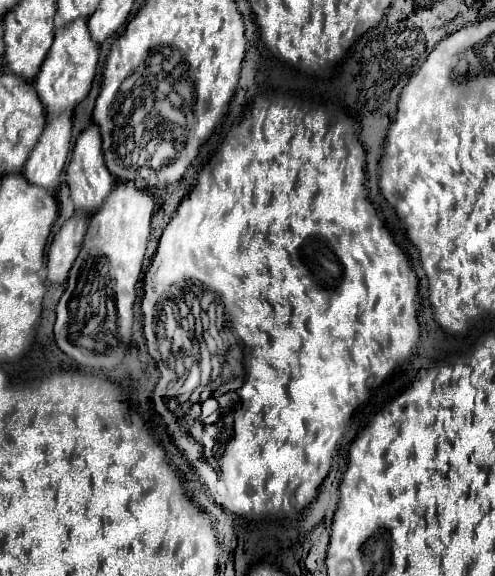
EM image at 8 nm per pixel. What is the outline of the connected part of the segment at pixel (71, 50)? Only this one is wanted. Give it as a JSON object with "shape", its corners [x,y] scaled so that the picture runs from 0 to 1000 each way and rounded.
{"shape":[[[160,30],[147,43],[115,43],[107,78],[67,141],[83,179],[99,200],[119,200],[131,189],[147,189],[160,175],[168,175],[188,148],[192,120],[200,102],[200,78],[180,64],[176,33]]]}

